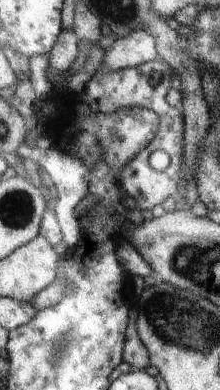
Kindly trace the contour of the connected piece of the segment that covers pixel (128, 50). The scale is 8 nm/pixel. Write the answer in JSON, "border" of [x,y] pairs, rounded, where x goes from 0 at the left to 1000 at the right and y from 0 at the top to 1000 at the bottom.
{"border":[[[623,77],[532,103],[482,131],[468,169],[514,182],[609,174],[709,154],[723,131],[709,126],[709,97],[659,77]]]}

